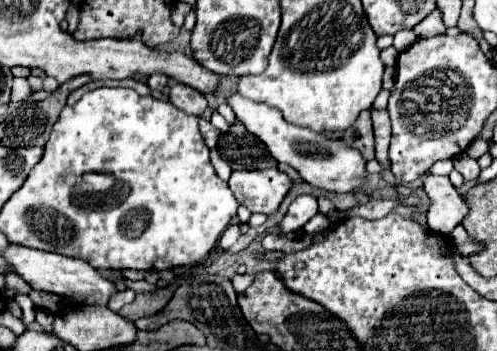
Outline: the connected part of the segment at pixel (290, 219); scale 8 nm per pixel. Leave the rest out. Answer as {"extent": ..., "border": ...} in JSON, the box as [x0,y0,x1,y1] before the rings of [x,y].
{"extent":[279,195,319,233],"border":[[[301,195],[301,197],[297,197],[297,199],[291,203],[291,207],[289,207],[285,219],[281,221],[279,229],[281,229],[283,233],[293,233],[293,231],[297,231],[297,229],[303,229],[303,225],[305,225],[313,215],[317,215],[317,213],[319,213],[319,209],[317,209],[317,199],[311,197],[311,195]]]}

